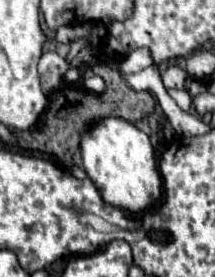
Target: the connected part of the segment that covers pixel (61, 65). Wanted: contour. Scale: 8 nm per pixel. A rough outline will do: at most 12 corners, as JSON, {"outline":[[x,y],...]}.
{"outline":[[42,53],[38,63],[42,91],[60,87],[68,63],[58,53]]}

